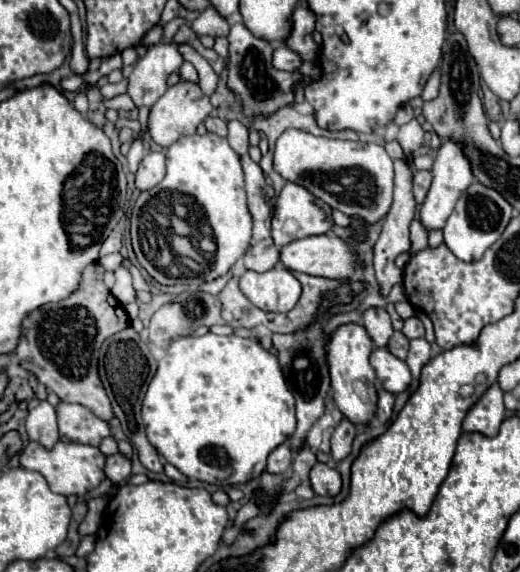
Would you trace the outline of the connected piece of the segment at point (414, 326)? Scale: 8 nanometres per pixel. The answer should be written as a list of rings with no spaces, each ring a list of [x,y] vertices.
[[[409,318],[405,320],[405,326],[403,326],[403,334],[413,340],[413,338],[423,338],[425,336],[425,330],[423,330],[423,324],[419,318]]]

